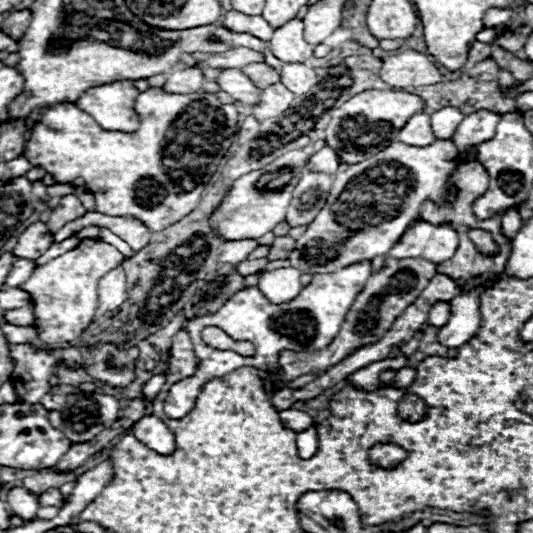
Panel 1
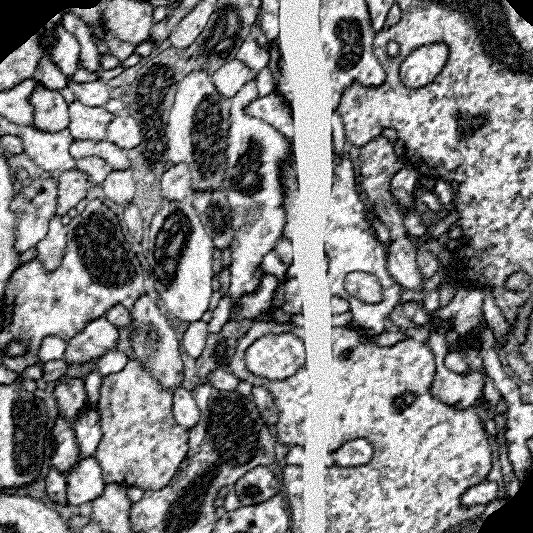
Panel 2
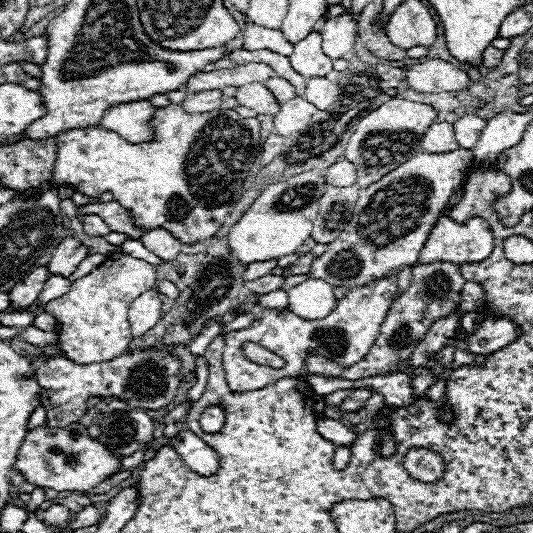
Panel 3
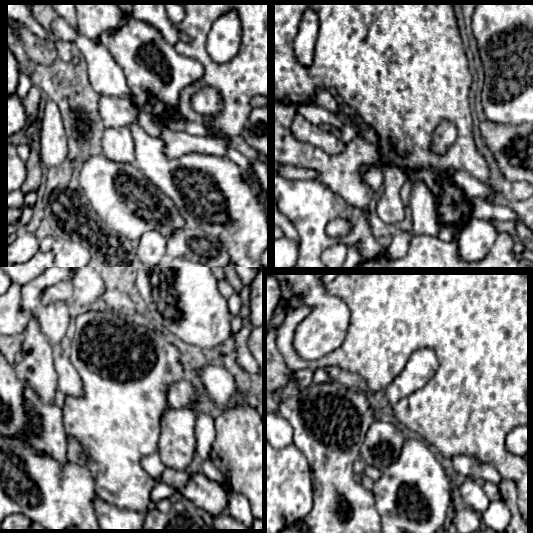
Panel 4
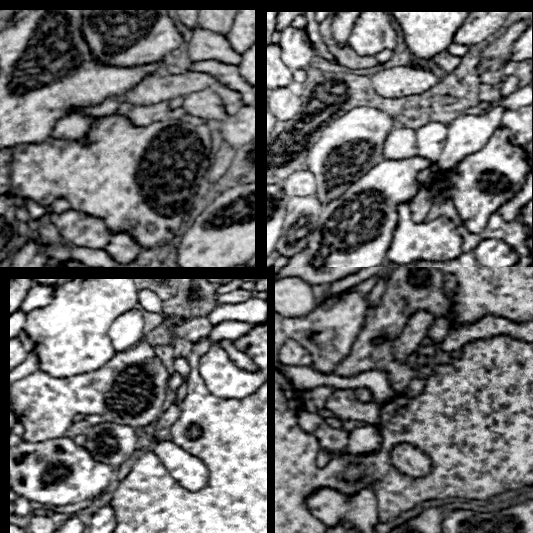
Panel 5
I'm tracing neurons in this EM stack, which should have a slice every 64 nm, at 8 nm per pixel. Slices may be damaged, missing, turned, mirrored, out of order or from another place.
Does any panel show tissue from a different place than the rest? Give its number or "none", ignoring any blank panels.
none

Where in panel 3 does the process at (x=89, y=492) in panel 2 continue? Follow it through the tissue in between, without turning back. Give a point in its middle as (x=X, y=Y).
(x=14, y=320)

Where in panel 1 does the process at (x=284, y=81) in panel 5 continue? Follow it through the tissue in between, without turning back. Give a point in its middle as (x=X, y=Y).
(x=289, y=45)

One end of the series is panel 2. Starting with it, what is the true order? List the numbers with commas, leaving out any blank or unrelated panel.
2, 4, 5, 3, 1

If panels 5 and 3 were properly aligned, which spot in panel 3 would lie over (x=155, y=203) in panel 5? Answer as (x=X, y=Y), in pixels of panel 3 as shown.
(x=198, y=194)

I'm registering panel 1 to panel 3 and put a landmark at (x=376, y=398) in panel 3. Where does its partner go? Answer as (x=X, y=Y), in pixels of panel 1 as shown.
(x=340, y=388)

